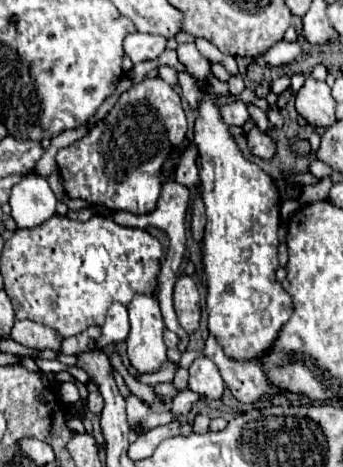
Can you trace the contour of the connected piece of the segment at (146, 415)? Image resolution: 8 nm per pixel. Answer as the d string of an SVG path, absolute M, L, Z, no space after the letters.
M135 395L127 399L127 423L131 427L143 425L143 427L159 427L173 421L173 413L153 413L149 405L139 401Z

